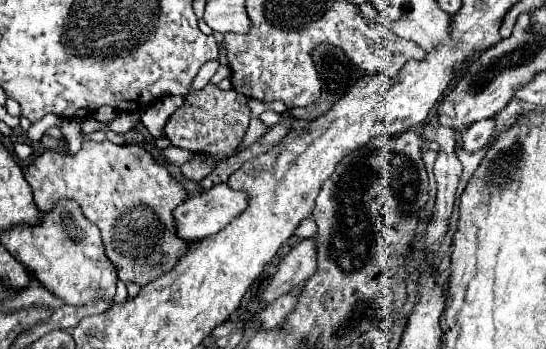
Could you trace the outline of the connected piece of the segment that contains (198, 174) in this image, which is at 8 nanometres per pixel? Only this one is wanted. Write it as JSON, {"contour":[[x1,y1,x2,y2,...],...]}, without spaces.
{"contour":[[197,154,191,162,181,166,181,174,191,182,199,182,211,170,213,170,213,160,205,160,205,154]]}

